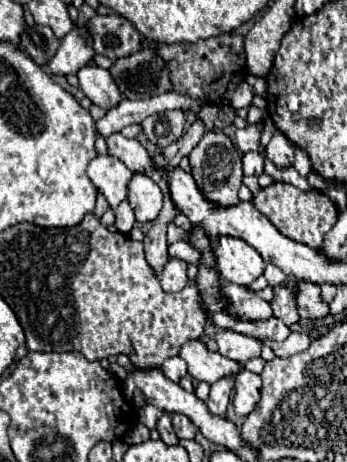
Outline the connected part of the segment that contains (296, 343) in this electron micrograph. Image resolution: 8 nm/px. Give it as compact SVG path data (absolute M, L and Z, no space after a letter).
M291 333L283 343L277 343L277 341L263 341L263 343L267 343L277 357L291 357L295 353L305 351L311 341L309 341L309 335L305 333Z

